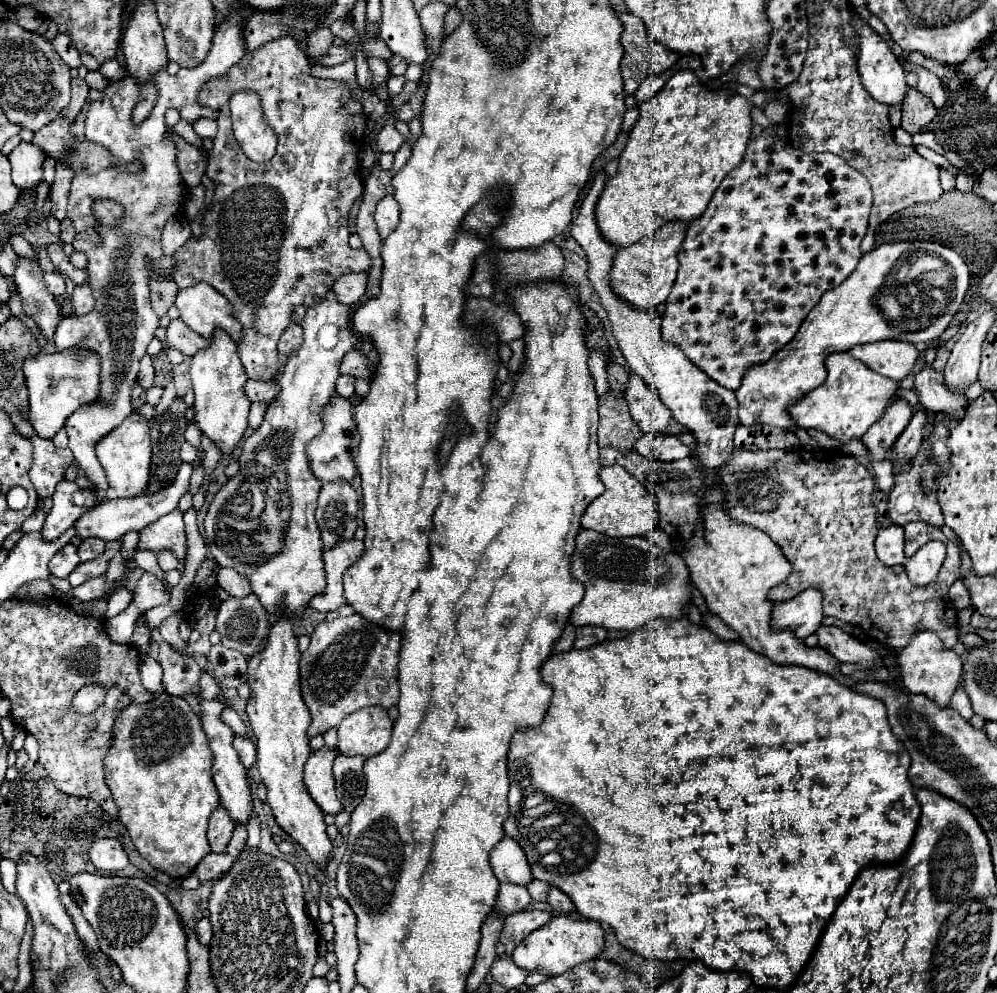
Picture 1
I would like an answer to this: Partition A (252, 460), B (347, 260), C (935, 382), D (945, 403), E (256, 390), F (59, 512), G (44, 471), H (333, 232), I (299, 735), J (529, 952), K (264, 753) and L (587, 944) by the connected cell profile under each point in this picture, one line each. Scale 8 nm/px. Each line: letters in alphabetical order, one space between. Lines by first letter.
A
B H
C D
E
F
G
I K
J L

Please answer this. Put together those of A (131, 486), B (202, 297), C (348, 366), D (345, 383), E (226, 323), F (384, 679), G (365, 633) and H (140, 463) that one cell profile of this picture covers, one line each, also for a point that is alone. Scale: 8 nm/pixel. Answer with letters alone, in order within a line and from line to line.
A H
B E
C
D
F G

